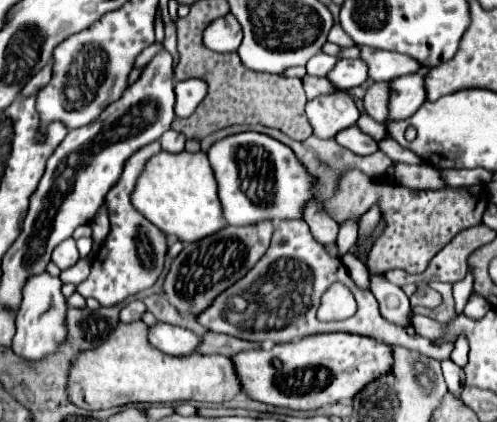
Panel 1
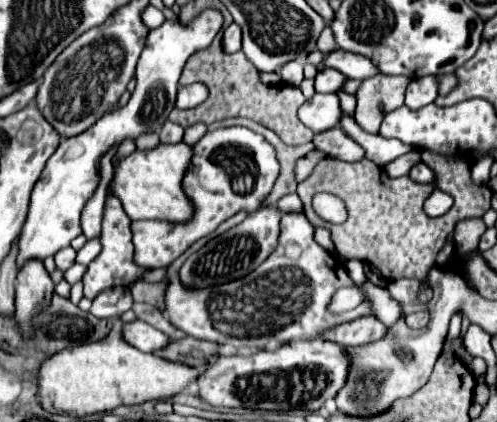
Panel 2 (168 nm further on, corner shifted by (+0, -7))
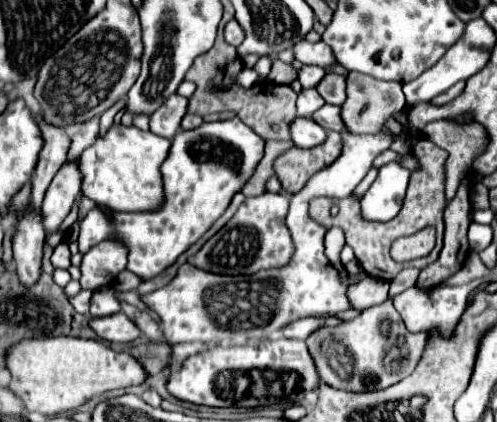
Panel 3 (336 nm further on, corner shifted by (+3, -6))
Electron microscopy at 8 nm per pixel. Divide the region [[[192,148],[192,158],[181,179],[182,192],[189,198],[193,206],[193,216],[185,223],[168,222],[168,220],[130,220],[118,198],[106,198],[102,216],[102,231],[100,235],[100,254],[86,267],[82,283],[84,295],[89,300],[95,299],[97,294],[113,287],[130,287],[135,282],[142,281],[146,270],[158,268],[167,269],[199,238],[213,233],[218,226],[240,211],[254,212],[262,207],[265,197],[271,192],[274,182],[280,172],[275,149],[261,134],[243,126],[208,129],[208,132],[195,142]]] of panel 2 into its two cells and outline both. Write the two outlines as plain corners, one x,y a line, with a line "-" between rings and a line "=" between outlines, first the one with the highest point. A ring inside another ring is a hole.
243,126
208,129
208,132
195,142
192,148
192,158
181,179
182,192
189,198
193,206
193,216
185,223
168,222
168,220
134,220
130,222
132,242
134,245
134,262
146,270
158,268
167,269
199,238
213,233
218,226
240,211
254,212
262,207
265,197
271,192
274,182
280,172
275,149
261,134
=
106,198
104,213
102,216
102,231
100,235
100,254
86,267
82,283
84,284
84,295
89,300
95,299
97,294
113,287
130,287
135,282
142,281
142,275
146,269
137,266
134,262
134,245
132,242
132,231
130,220
118,198

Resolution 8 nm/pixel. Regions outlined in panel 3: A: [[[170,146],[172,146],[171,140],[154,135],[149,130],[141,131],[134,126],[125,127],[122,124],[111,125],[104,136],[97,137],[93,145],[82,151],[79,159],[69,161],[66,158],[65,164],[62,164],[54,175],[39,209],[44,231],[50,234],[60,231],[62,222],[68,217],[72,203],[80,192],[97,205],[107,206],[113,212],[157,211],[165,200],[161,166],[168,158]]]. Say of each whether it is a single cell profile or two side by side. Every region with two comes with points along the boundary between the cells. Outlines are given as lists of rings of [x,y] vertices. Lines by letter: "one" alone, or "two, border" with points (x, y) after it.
A: two, border (79, 159), (78, 169), (82, 175), (81, 191)

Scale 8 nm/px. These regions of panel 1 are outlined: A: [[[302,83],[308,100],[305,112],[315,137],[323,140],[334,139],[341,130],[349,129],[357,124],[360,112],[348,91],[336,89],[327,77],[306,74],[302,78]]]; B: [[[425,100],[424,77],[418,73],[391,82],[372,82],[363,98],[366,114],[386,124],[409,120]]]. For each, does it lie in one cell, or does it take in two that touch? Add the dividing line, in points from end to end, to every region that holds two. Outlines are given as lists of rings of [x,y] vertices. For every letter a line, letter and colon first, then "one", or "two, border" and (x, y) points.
A: two, border (337, 89), (331, 94), (320, 94), (308, 100)
B: two, border (390, 82), (387, 86), (387, 99), (385, 101), (385, 121)

